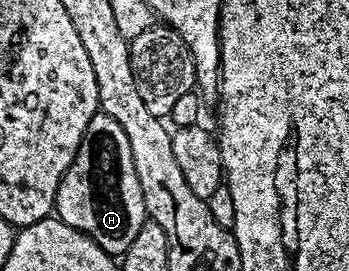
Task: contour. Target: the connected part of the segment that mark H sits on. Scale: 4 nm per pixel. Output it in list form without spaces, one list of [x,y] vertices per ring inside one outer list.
[[[99,111],[92,116],[82,135],[82,143],[58,187],[54,213],[59,221],[82,231],[107,253],[122,255],[130,243],[134,243],[134,235],[138,235],[146,220],[144,196],[142,183],[138,183],[138,171],[134,171],[134,159],[130,155],[130,139],[126,139],[126,131],[122,131],[118,119]]]

